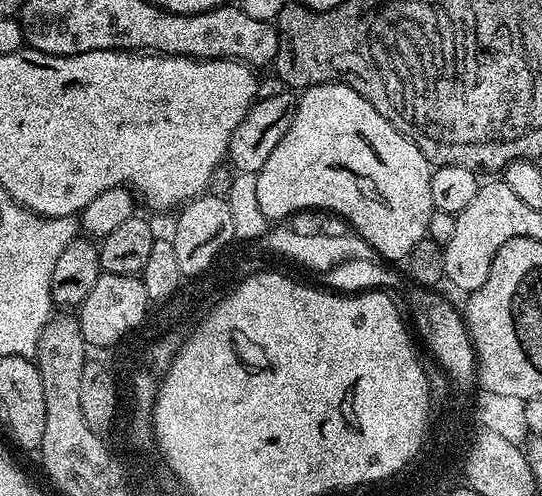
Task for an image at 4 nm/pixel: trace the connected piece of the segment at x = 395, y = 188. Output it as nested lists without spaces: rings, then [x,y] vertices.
[[[332,80],[326,85],[311,85],[309,89],[301,90],[296,115],[292,119],[292,127],[288,127],[284,139],[280,139],[272,155],[268,155],[268,163],[264,163],[264,167],[257,173],[256,196],[262,212],[270,223],[285,222],[285,217],[290,217],[301,209],[331,209],[332,212],[339,213],[344,220],[350,221],[349,228],[366,240],[379,258],[390,263],[395,263],[394,261],[402,263],[405,262],[408,251],[412,251],[412,247],[416,247],[416,243],[420,243],[420,239],[427,236],[429,217],[435,211],[430,190],[431,172],[430,162],[422,154],[420,147],[416,147],[414,141],[410,140],[405,133],[401,133],[395,125],[388,123],[388,119],[384,119],[384,115],[380,115],[380,111],[376,111],[376,107],[372,107],[372,103],[368,103],[368,99],[364,99],[355,89]]]

